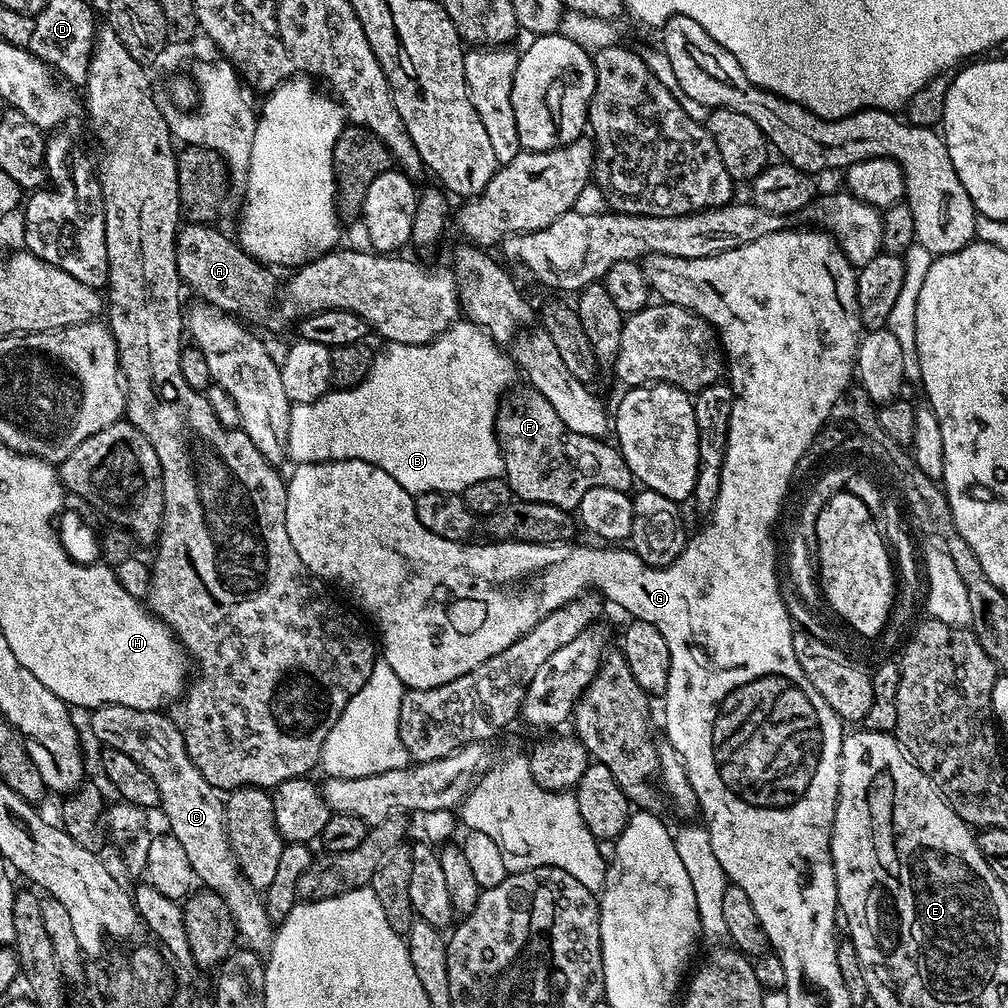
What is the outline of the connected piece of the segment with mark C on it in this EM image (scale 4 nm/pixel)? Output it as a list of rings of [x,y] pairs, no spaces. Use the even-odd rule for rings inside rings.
[[[108,704],[105,708],[97,708],[89,716],[92,736],[104,748],[113,748],[122,750],[122,754],[134,758],[150,778],[154,778],[154,786],[158,786],[160,794],[160,804],[164,808],[164,816],[168,819],[167,831],[178,842],[182,842],[182,850],[186,850],[186,858],[190,858],[193,877],[200,880],[209,891],[217,892],[226,902],[230,910],[232,920],[236,923],[237,933],[249,940],[251,947],[256,950],[264,950],[269,947],[270,941],[274,935],[274,921],[268,916],[268,911],[264,908],[264,902],[261,893],[252,885],[252,882],[242,873],[234,857],[230,855],[228,847],[228,831],[224,828],[224,800],[221,793],[190,762],[190,754],[186,754],[186,742],[182,742],[182,734],[178,730],[175,720],[171,715],[163,711],[143,712],[134,710],[130,706],[118,706],[117,704]]]

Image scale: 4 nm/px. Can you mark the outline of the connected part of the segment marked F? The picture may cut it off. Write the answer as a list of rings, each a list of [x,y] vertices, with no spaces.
[[[530,386],[523,387],[513,387],[500,401],[500,411],[496,413],[496,435],[500,437],[500,455],[504,457],[503,479],[507,480],[515,499],[546,502],[550,506],[576,510],[586,490],[605,488],[627,493],[633,491],[632,471],[630,466],[626,466],[626,458],[622,458],[615,443],[586,434],[574,434],[574,430],[570,430],[570,426],[566,426],[566,422],[554,414],[554,406],[550,406],[542,394]]]

